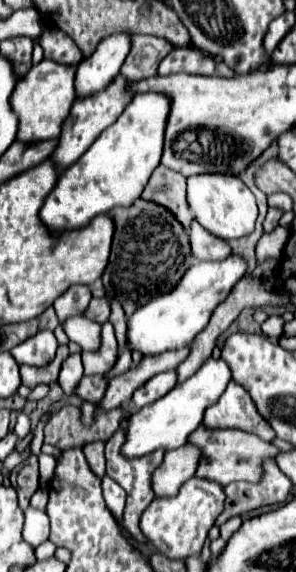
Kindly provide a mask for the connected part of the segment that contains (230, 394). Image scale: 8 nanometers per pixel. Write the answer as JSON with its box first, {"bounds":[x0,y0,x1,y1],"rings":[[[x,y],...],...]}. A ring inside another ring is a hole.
{"bounds":[204,380,274,440],"rings":[[[230,380],[224,394],[216,404],[206,408],[204,418],[206,428],[238,428],[244,432],[252,432],[262,440],[272,440],[274,432],[266,418],[256,410],[254,400],[238,382]]]}

